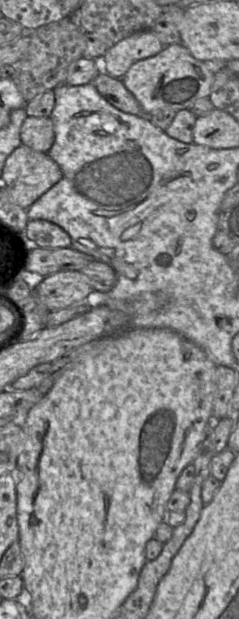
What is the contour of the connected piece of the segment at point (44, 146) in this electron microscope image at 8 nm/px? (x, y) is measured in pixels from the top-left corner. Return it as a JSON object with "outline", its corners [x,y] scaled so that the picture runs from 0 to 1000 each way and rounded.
{"outline":[[[109,189],[84,208],[88,233],[126,241],[201,247],[230,226],[209,189]]]}

